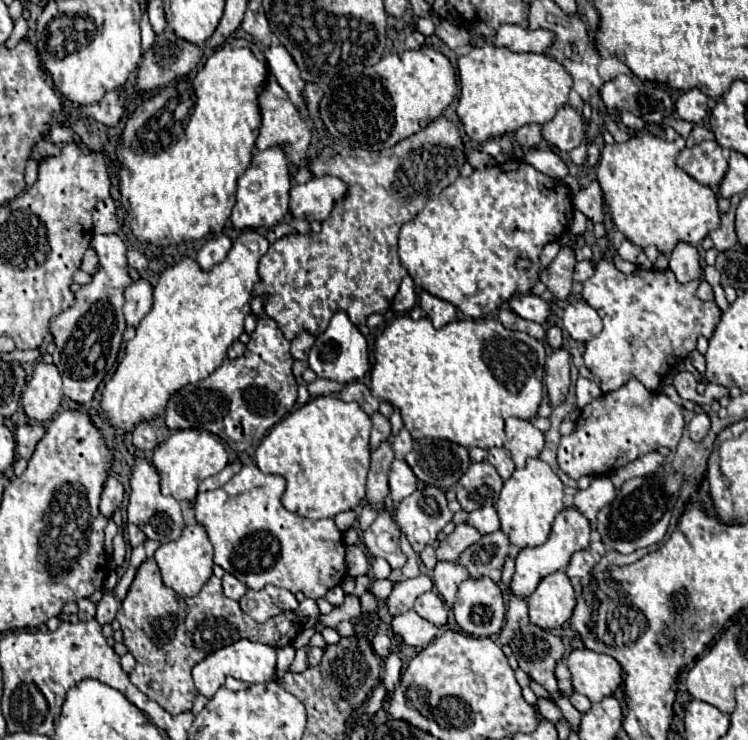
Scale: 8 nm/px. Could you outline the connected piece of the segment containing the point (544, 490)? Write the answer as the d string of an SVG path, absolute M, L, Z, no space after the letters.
M529 458L527 466L521 470L515 470L511 478L503 484L503 490L499 494L495 508L501 520L501 530L509 536L509 542L513 546L517 548L541 546L549 538L555 516L565 508L563 506L563 482L549 468L549 464L541 462L539 458Z

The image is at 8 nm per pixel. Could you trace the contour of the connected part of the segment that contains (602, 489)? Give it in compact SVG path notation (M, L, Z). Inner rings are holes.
M597 476L593 478L591 486L587 490L579 490L573 496L573 508L579 510L591 524L591 528L595 528L597 524L597 512L605 506L611 504L615 498L615 486L607 476Z

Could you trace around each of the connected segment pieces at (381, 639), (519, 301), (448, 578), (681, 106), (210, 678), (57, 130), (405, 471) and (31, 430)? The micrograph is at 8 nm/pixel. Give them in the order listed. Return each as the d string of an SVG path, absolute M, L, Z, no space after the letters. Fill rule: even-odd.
M383 625L378 629L373 640L371 640L371 644L373 644L373 648L375 648L379 658L387 658L391 654L391 640L389 640L385 630L385 625Z
M523 294L523 296L513 296L509 300L509 308L519 314L525 320L533 320L537 324L545 324L549 314L551 314L551 302L543 300L541 296L535 294Z
M437 562L435 570L433 570L433 584L435 584L439 596L443 598L443 602L447 604L447 608L451 608L455 604L457 588L467 578L469 578L469 572L461 564L457 564L457 562Z
M691 88L689 92L683 92L675 100L675 112L681 120L699 124L709 112L709 98L703 92L699 92L697 88Z
M237 640L235 644L229 644L211 656L207 656L203 662L199 662L193 668L193 682L199 694L205 698L213 698L213 694L219 690L219 686L225 682L227 676L233 676L243 682L269 682L273 680L275 672L275 648L265 644L253 644L249 640Z
M53 126L49 130L49 134L45 134L45 140L51 140L51 142L67 142L67 140L73 140L73 136L71 136L71 130L69 128Z
M393 460L389 468L389 496L395 504L417 490L417 478L405 460Z
M25 424L15 430L15 442L17 442L17 454L25 460L31 458L37 442L43 438L45 428L41 424Z

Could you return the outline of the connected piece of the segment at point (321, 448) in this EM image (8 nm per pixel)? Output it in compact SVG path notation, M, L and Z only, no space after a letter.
M335 396L311 398L305 406L299 406L281 422L277 422L271 432L261 440L255 450L257 468L265 474L279 474L287 480L287 490L281 496L281 504L289 512L297 512L309 520L333 518L343 510L357 508L365 498L365 478L369 470L369 432L371 418L359 408L357 402L343 402Z

